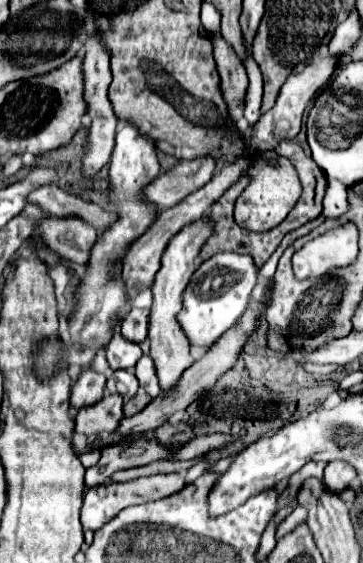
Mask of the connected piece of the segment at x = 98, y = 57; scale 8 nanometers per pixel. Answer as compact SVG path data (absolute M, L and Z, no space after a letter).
M90 35L86 39L86 55L84 55L84 63L82 63L82 75L84 75L84 101L86 101L88 117L90 117L86 143L84 143L84 157L82 157L82 177L90 179L110 161L110 155L114 149L114 133L116 133L116 125L118 125L118 119L116 119L116 115L110 107L110 101L108 101L108 85L112 81L110 55L106 53L102 41L98 41L96 35Z

